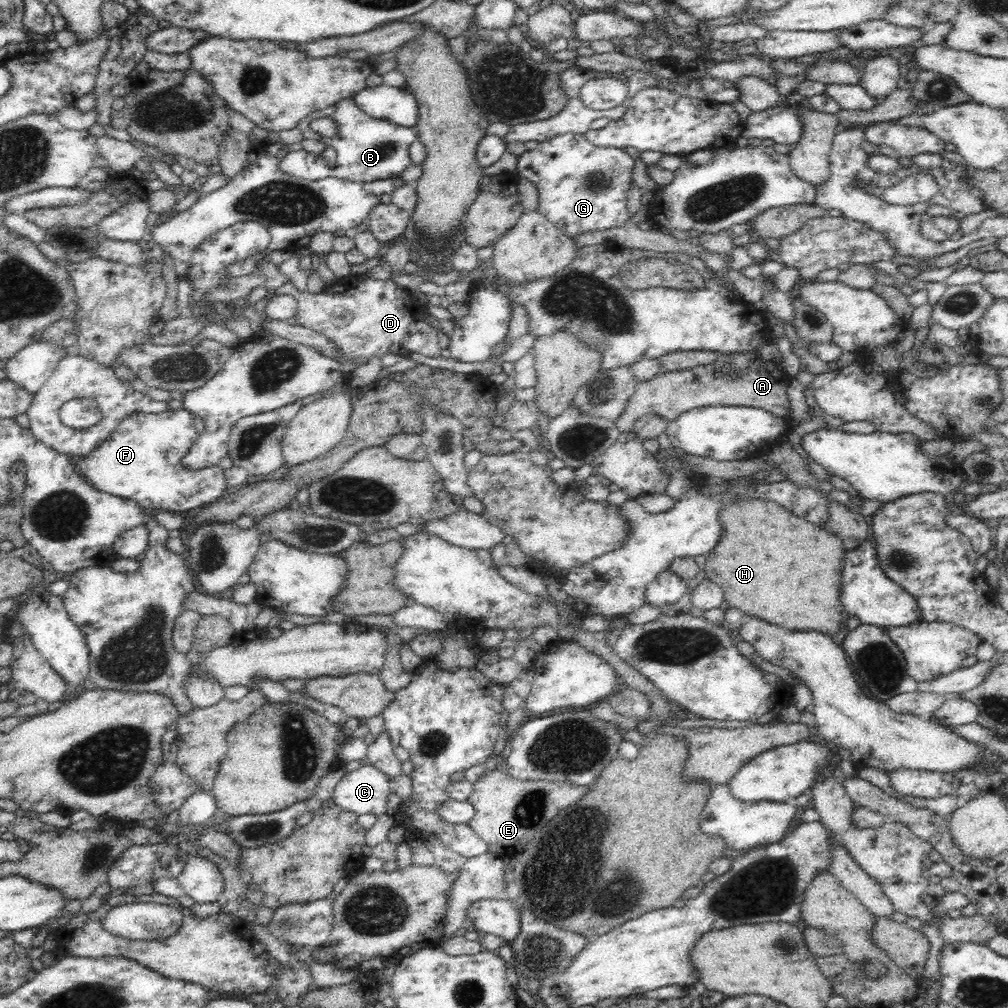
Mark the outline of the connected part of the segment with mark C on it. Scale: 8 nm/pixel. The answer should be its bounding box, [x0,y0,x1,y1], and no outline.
[332,765,390,817]

